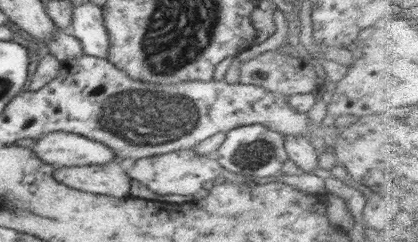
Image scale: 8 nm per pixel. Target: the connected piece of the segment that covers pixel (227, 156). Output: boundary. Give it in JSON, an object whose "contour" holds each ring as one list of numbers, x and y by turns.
{"contour":[[263,124,240,126,226,132,222,144,215,149,215,156,224,169,248,177,264,178,281,172,282,165,289,159,283,140,284,135]]}

